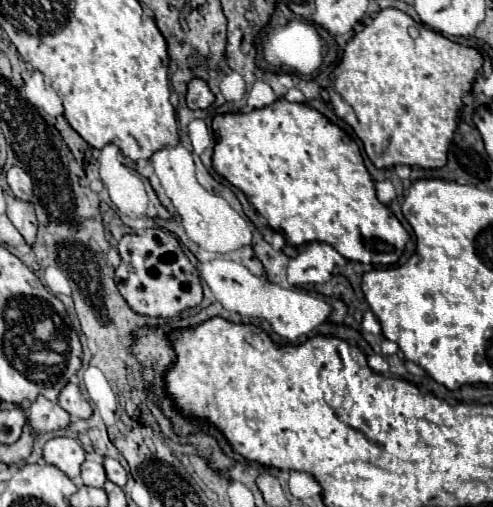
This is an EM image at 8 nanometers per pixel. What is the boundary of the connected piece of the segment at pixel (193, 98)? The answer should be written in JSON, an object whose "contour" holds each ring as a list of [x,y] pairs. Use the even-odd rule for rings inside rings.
{"contour":[[[192,79],[186,91],[186,105],[188,109],[206,109],[214,103],[214,95],[202,79]]]}

